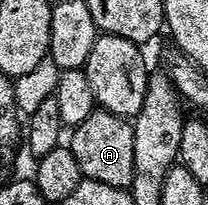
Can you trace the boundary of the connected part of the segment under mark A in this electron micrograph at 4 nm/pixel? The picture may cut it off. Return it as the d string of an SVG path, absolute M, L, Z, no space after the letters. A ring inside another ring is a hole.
M95 109L87 121L72 128L67 145L79 161L79 169L86 179L103 181L103 185L132 188L137 179L135 175L135 133L133 124L124 115Z

